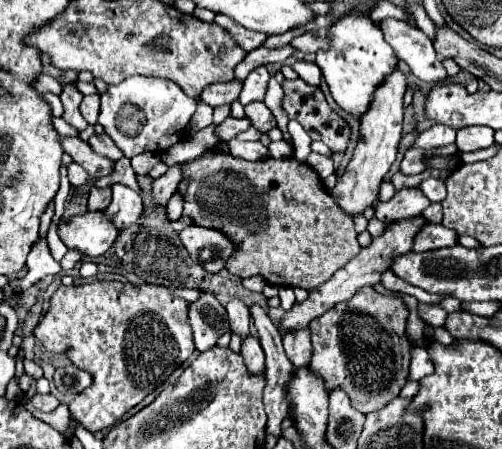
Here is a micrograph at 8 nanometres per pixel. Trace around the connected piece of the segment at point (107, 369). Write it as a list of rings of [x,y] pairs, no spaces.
[[[95,281],[79,287],[61,285],[51,297],[51,307],[43,321],[35,327],[33,335],[43,343],[45,349],[65,353],[73,365],[93,375],[93,385],[69,403],[71,419],[79,421],[91,433],[113,427],[195,351],[189,325],[189,301],[171,295],[163,287],[135,287],[119,281]]]

